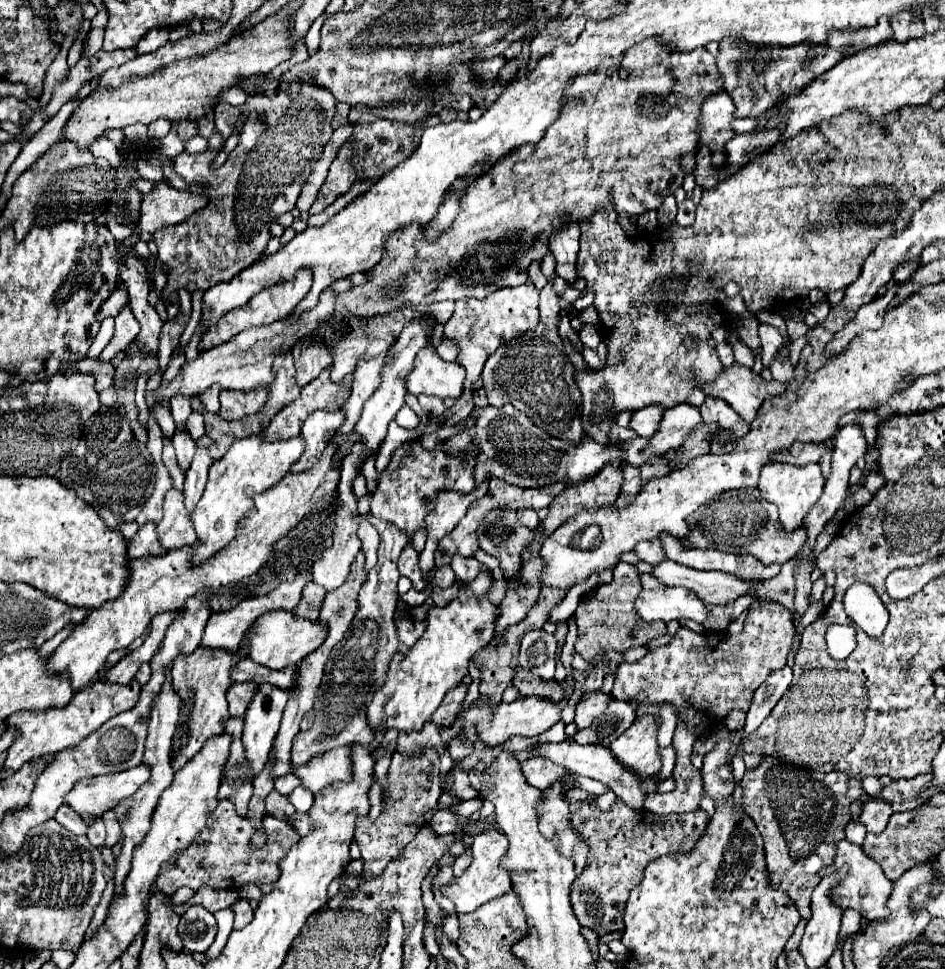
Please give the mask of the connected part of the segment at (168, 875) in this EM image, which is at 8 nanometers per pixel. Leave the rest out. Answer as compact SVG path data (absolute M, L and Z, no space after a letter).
M219 800L217 808L207 818L205 830L201 830L197 842L193 842L195 846L189 846L189 850L185 850L185 854L181 854L173 866L165 866L155 884L167 894L173 894L183 886L189 886L191 890L199 890L201 886L239 890L245 884L261 886L265 882L275 882L281 874L279 862L299 842L301 836L295 832L289 820L279 820L273 816L263 818L263 828L267 842L261 848L253 848L251 836L255 834L255 826L247 818L237 816L229 800Z

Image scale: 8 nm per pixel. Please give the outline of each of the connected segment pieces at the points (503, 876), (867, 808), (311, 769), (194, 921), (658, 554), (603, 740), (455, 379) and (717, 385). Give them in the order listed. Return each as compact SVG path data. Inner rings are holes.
M485 830L481 834L477 834L473 838L473 844L471 844L471 854L473 854L473 862L469 864L469 868L453 878L453 882L449 886L443 886L441 888L441 894L451 898L457 912L473 912L477 910L481 904L505 894L511 890L511 880L509 880L509 872L501 868L499 860L501 856L505 854L505 846L507 846L507 838L505 834L501 834L499 830Z
M869 798L865 804L863 804L863 810L861 810L861 816L859 820L867 826L869 832L873 834L879 834L885 830L887 822L889 822L889 816L893 814L891 810L891 804L881 800L881 798Z
M339 746L313 756L305 764L289 762L289 772L301 780L303 788L317 794L323 788L353 780L351 752L351 746Z
M191 906L179 922L179 938L183 940L183 948L189 952L205 952L217 934L215 916L203 906Z
M653 540L653 542L639 542L637 544L637 552L635 554L639 554L639 558L641 560L645 560L645 562L649 562L649 564L657 564L657 560L659 562L663 562L667 556L665 556L665 552L663 552L663 544L661 544L661 540Z
M611 702L609 710L597 718L589 728L577 730L575 732L575 742L579 744L601 744L601 746L609 746L609 742L613 742L613 738L617 738L619 734L623 734L635 720L635 710L627 704L627 702Z
M433 346L423 348L423 354L417 356L417 364L415 370L405 378L405 388L409 394L429 394L429 396L439 396L439 398L459 398L461 390L463 390L463 380L465 380L465 370L461 370L461 366L457 366L455 362L443 362Z
M735 362L733 366L723 368L717 382L703 386L703 392L725 400L745 422L753 422L753 414L757 414L763 404L763 382L761 376Z

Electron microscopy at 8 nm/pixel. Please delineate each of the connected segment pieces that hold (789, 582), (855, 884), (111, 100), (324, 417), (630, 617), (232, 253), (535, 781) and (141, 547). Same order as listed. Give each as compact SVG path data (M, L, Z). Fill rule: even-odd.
M797 560L785 562L781 566L781 572L775 578L769 578L757 584L757 588L749 592L749 596L757 600L771 600L771 602L785 604L793 612L793 594L795 594L795 570L793 568L795 566L797 566Z
M841 840L837 844L837 858L833 862L831 868L825 868L821 872L821 876L831 874L835 870L839 870L843 864L849 864L849 872L845 876L845 880L833 890L833 900L837 904L841 904L843 908L855 908L861 912L861 916L867 922L881 922L889 916L889 908L887 908L887 898L889 898L889 886L893 886L893 882L883 874L881 866L877 866L877 862L873 862L871 858L867 858L867 854L861 850L861 846L851 844L849 840ZM867 892L867 894L861 894Z
M289 2L287 6L283 6L283 10L267 16L263 22L255 24L253 28L249 28L245 34L237 34L233 36L225 46L209 52L209 56L205 58L197 58L197 60L185 60L185 62L177 62L173 66L167 66L165 70L157 72L155 76L147 76L147 78L131 78L131 82L127 82L125 86L119 86L117 90L95 90L91 92L79 110L75 110L67 122L67 134L65 140L77 142L77 146L89 146L97 136L103 136L103 132L107 128L125 128L129 124L149 124L157 118L167 118L167 120L199 120L205 116L205 112L209 108L215 106L217 98L221 92L225 92L227 88L235 86L241 78L251 78L251 76L259 76L265 74L269 70L273 70L277 64L289 60L291 56L291 48L293 42L289 42L289 38L285 38L285 10L289 10L289 6L293 6L293 2Z
M341 410L337 412L313 412L301 426L301 438L305 440L305 450L301 458L291 466L291 474L309 470L325 450L325 438L341 426Z
M619 562L617 570L613 570L613 580L609 584L597 586L595 590L589 592L591 596L585 594L579 600L579 606L575 612L575 622L579 628L577 652L587 662L593 662L593 658L597 654L607 654L607 650L625 652L631 648L645 646L649 640L667 634L665 622L643 622L641 616L637 616L637 612L635 612L635 600L637 600L639 592L643 590L639 576L641 574L635 566Z
M281 82L275 96L251 96L249 102L243 106L229 106L219 104L215 108L215 126L221 134L223 142L235 134L237 122L243 116L243 126L239 130L239 144L229 154L227 162L221 168L211 168L211 162L219 154L219 150L205 150L201 154L189 154L181 152L175 158L175 172L187 182L187 184L203 184L203 194L209 196L209 204L201 210L197 210L191 218L173 224L163 226L153 232L155 244L157 244L157 256L163 266L169 266L167 272L167 284L161 290L161 300L165 304L179 306L179 288L187 288L191 294L197 290L207 290L209 286L215 286L217 282L229 282L235 278L241 270L249 268L253 262L257 262L267 242L271 240L269 226L277 222L277 218L285 212L291 212L295 208L295 200L305 184L305 180L313 174L313 168L317 160L323 154L323 146L333 136L333 116L335 116L335 98L329 90L323 86L311 84L311 82Z
M541 756L525 760L521 764L521 770L525 774L525 780L539 790L549 788L553 782L557 782L559 778L563 778L569 772L565 766L559 766L559 764L547 760L547 758L541 758Z
M149 522L139 528L139 532L133 536L129 544L129 558L145 558L145 556L163 556L167 550L161 548L161 542L157 538L155 524Z

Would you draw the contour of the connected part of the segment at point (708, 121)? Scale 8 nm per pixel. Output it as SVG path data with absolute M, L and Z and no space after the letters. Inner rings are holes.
M727 92L709 96L709 100L705 100L705 106L701 110L701 144L711 148L713 164L717 168L723 168L727 164L725 144L735 136L729 134L729 130L733 130L731 128L733 112L735 112L735 104Z

